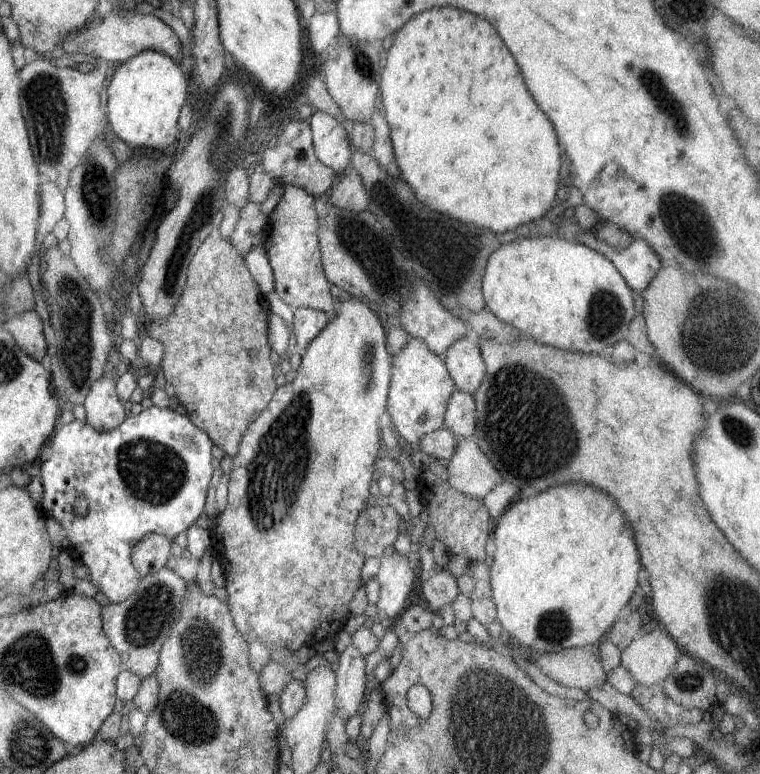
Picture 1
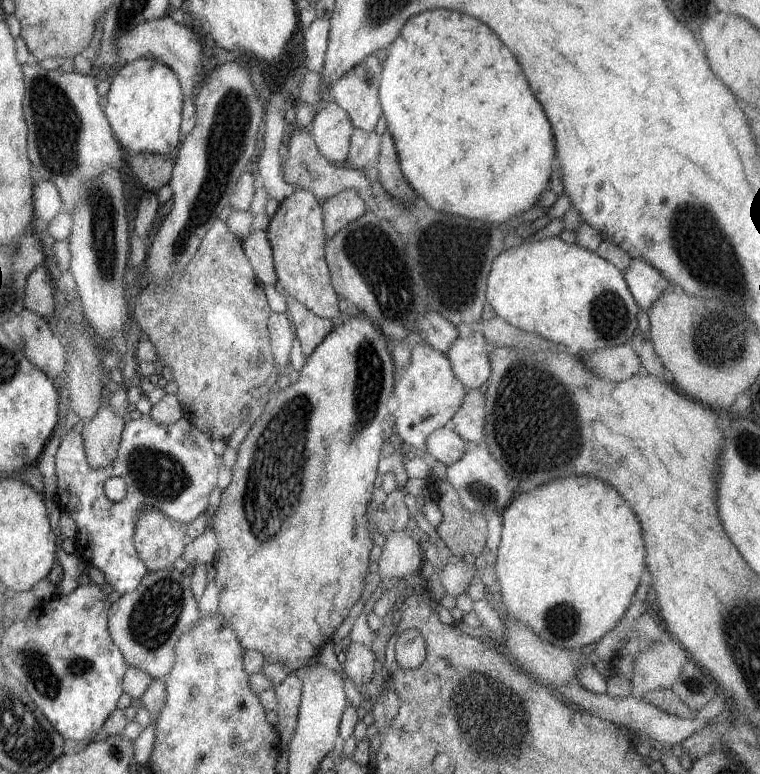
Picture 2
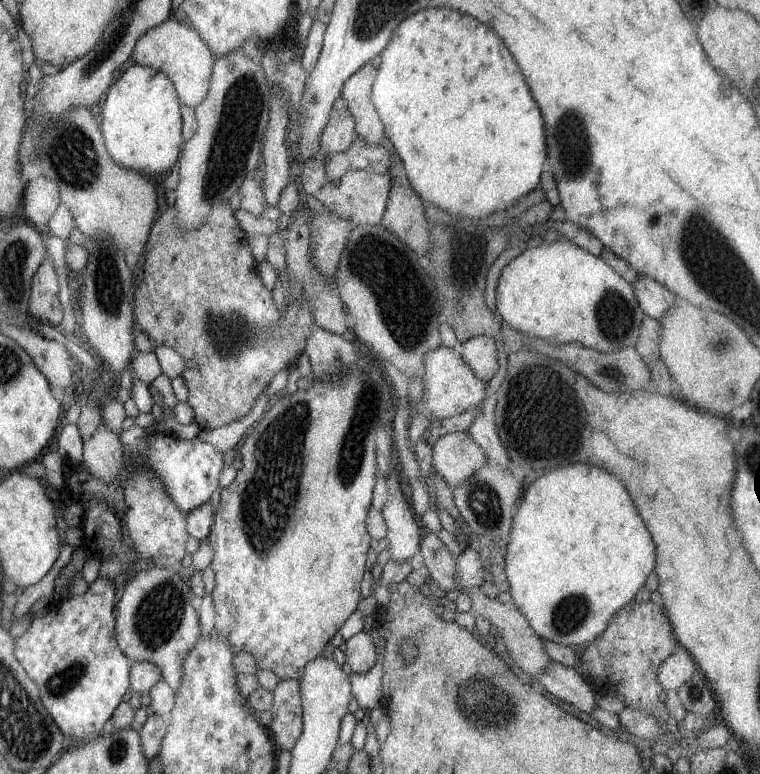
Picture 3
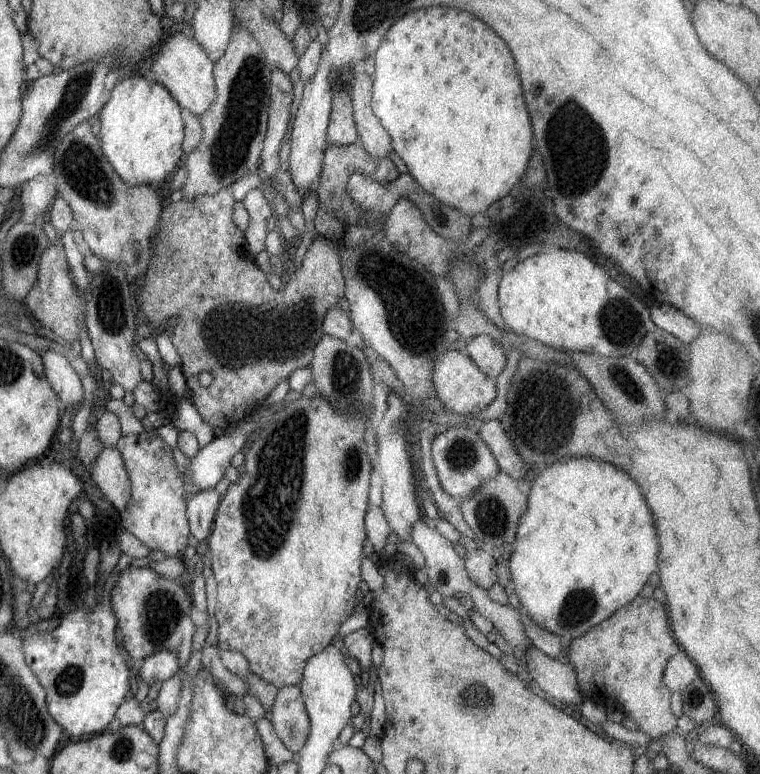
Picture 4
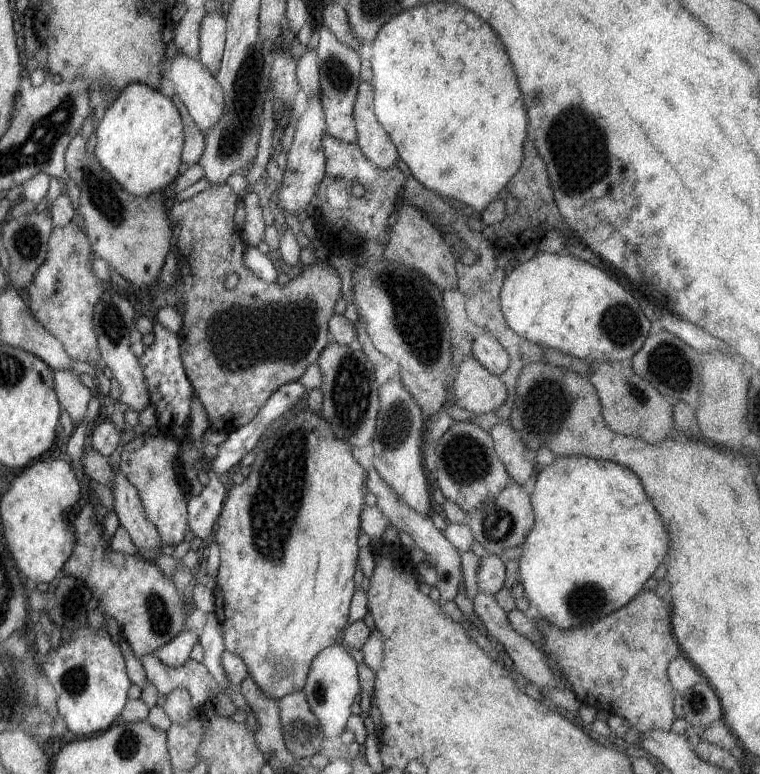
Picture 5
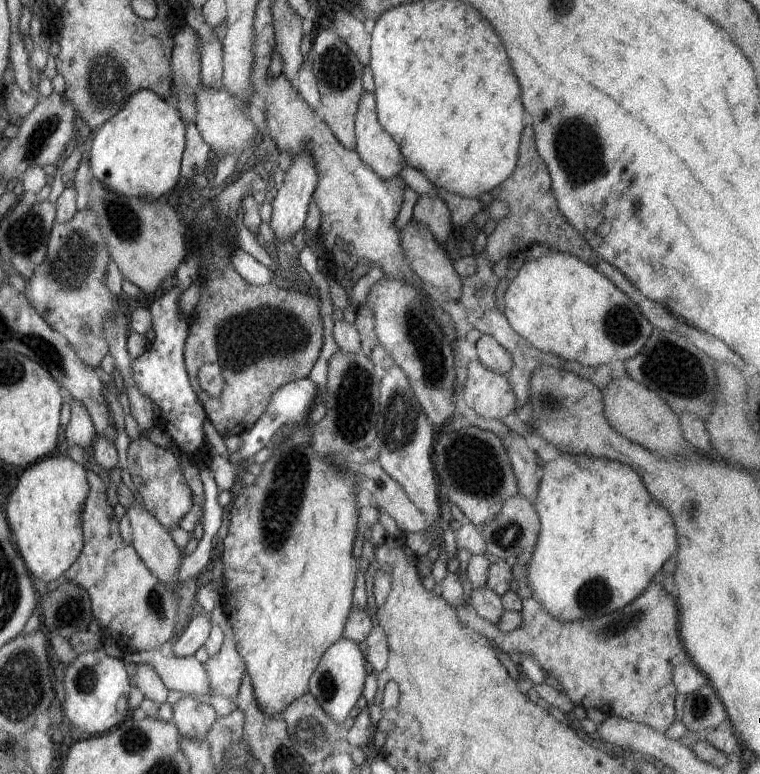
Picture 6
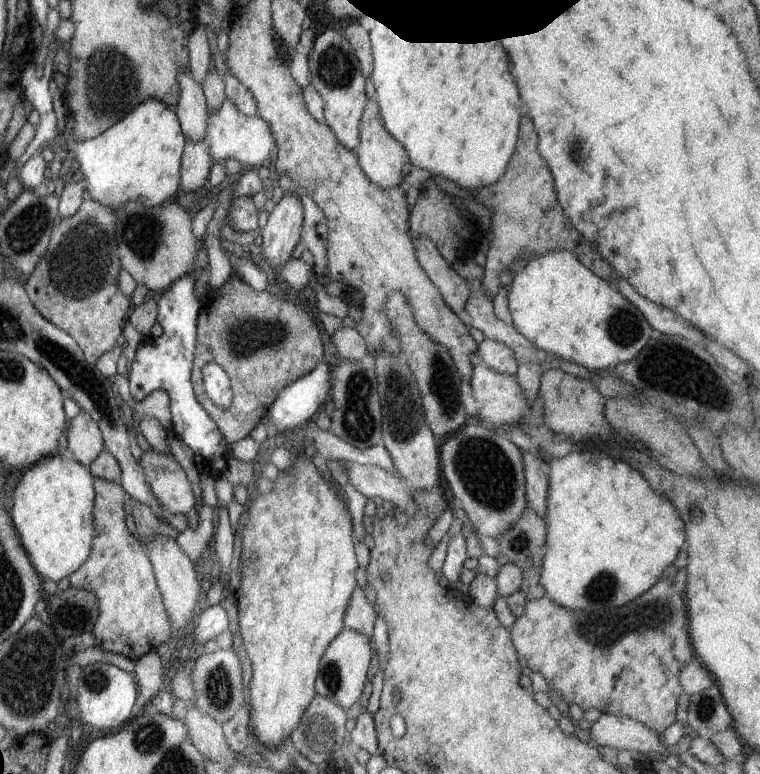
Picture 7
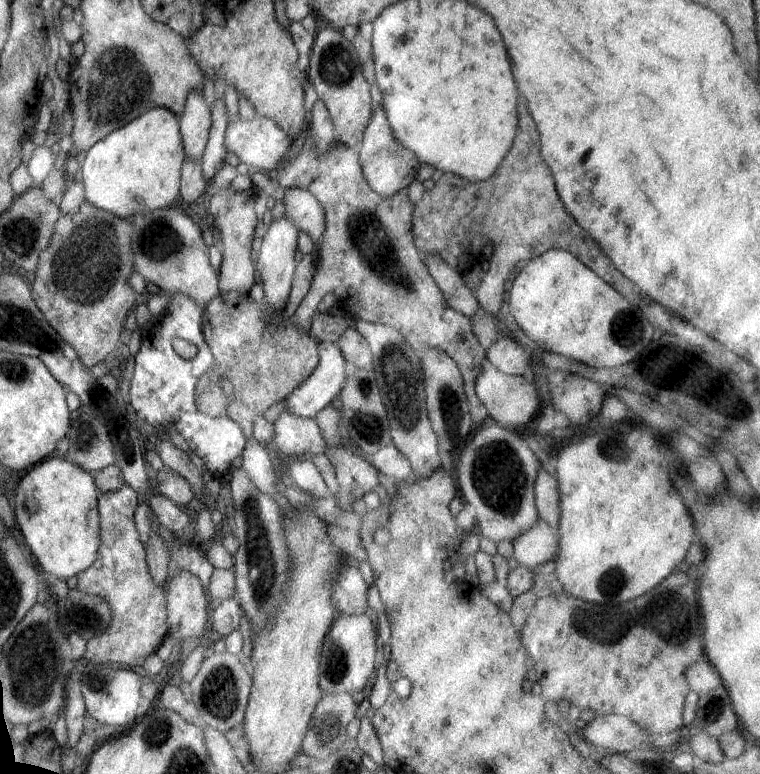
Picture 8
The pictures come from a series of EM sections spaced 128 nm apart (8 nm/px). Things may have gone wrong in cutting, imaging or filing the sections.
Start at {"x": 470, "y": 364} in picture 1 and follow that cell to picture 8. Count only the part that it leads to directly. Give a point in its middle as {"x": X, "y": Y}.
{"x": 507, "y": 355}

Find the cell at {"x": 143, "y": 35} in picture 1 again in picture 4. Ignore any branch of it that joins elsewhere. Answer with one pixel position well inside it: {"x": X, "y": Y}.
{"x": 182, "y": 67}

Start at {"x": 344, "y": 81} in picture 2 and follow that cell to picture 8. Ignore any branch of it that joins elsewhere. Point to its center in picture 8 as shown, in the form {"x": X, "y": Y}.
{"x": 388, "y": 167}

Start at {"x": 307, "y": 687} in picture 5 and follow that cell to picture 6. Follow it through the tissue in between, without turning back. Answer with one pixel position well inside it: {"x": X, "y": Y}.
{"x": 337, "y": 683}

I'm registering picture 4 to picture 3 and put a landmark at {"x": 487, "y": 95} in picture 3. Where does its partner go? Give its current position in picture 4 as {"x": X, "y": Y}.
{"x": 487, "y": 95}

